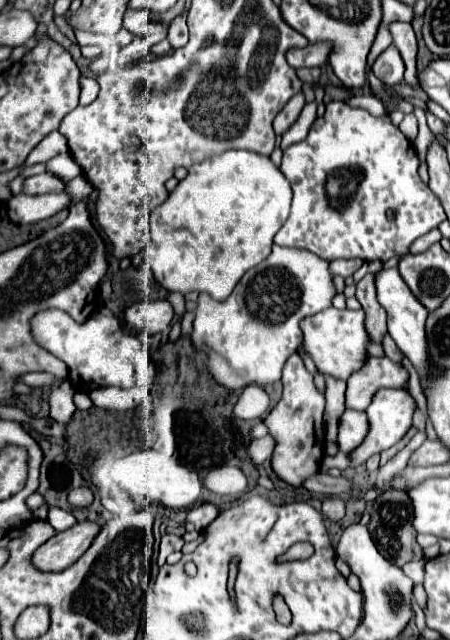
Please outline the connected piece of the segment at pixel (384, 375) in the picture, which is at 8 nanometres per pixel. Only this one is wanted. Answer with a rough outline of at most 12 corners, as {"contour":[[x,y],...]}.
{"contour":[[369,358],[347,380],[345,406],[365,410],[379,388],[403,388],[407,370]]}

